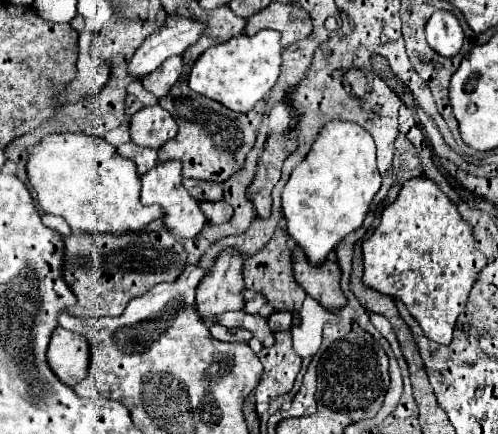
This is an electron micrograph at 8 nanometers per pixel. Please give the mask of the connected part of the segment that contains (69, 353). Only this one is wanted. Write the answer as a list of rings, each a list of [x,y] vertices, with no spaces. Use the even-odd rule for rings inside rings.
[[[57,327],[51,335],[47,361],[53,373],[65,383],[75,387],[85,375],[89,365],[89,343],[79,333]]]

